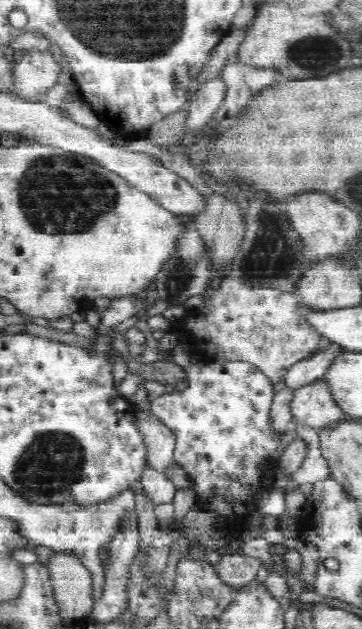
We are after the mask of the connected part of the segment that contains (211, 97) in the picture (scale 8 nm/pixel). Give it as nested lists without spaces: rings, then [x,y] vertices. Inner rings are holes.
[[[223,71],[217,73],[213,79],[199,84],[186,106],[189,113],[188,131],[197,132],[201,130],[225,103],[227,96],[227,84],[223,78]]]

